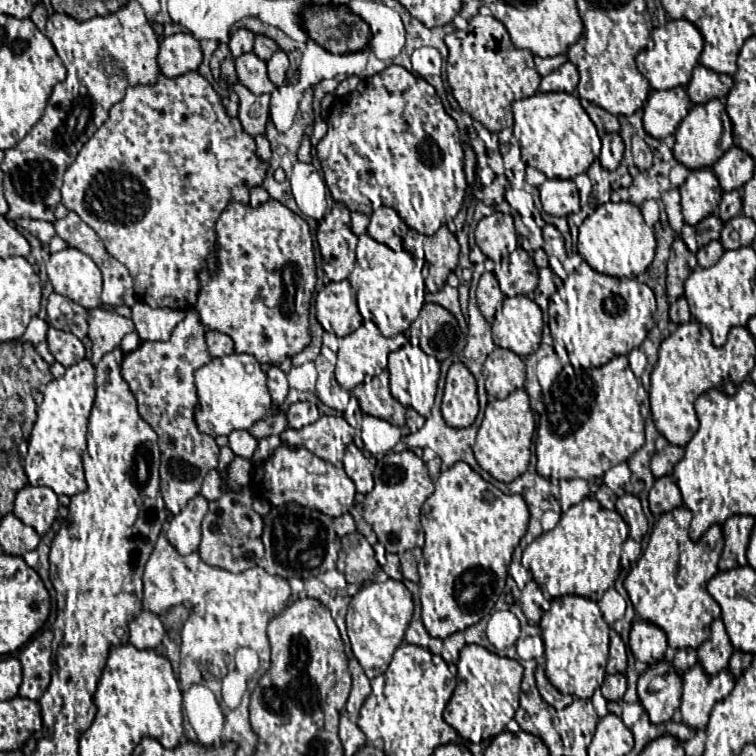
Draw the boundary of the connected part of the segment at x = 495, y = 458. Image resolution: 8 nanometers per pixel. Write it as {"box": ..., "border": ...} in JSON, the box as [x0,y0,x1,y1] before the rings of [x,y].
{"box":[473,390,535,482],"border":[[[515,390],[503,400],[491,400],[485,408],[483,422],[477,430],[473,446],[475,458],[483,470],[501,482],[513,482],[527,470],[531,458],[531,438],[535,434],[535,418],[525,390]]]}

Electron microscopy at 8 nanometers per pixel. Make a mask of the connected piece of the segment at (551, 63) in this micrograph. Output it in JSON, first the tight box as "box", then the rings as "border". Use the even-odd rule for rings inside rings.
{"box":[535,56,565,76],"border":[[[537,56],[535,58],[535,66],[537,66],[537,72],[541,76],[547,76],[549,72],[557,70],[563,62],[565,62],[565,56],[553,56],[553,58],[541,58],[541,56]]]}

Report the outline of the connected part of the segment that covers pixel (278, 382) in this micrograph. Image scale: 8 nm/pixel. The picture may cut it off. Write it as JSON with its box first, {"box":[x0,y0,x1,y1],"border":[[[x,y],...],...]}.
{"box":[267,366,289,406],"border":[[[271,366],[269,372],[267,372],[267,386],[269,386],[269,394],[271,394],[271,400],[273,400],[273,406],[281,404],[289,392],[289,386],[287,386],[287,376],[281,368],[277,366]]]}

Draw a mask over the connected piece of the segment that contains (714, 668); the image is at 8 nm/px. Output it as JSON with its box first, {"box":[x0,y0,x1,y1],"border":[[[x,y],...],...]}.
{"box":[697,620,733,676],"border":[[[715,620],[711,624],[711,638],[697,648],[697,654],[699,654],[699,664],[709,676],[715,676],[719,670],[727,668],[729,658],[733,654],[733,646],[725,632],[723,620]]]}

